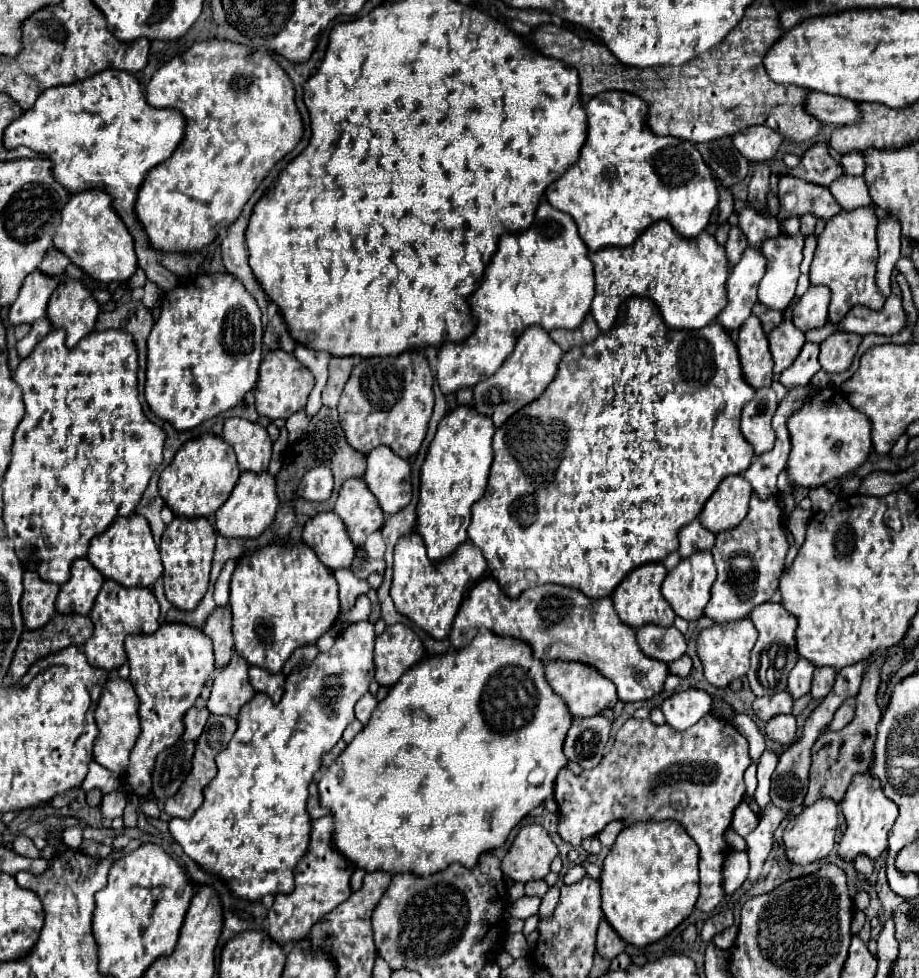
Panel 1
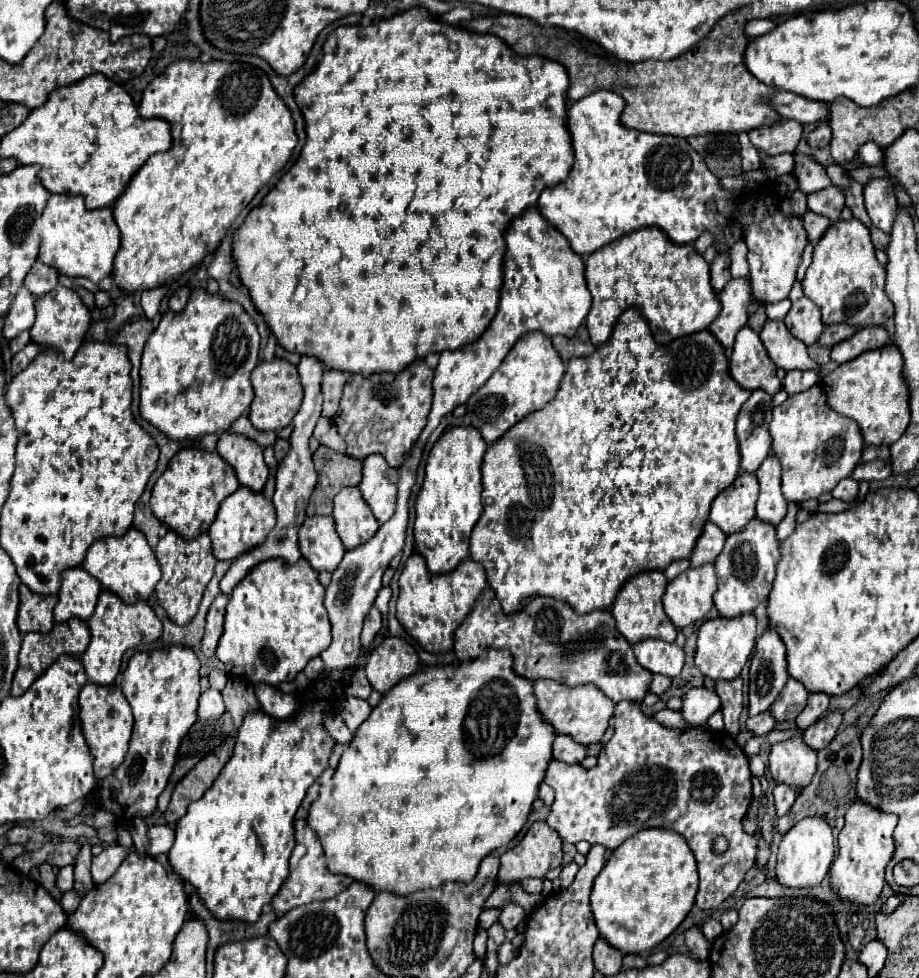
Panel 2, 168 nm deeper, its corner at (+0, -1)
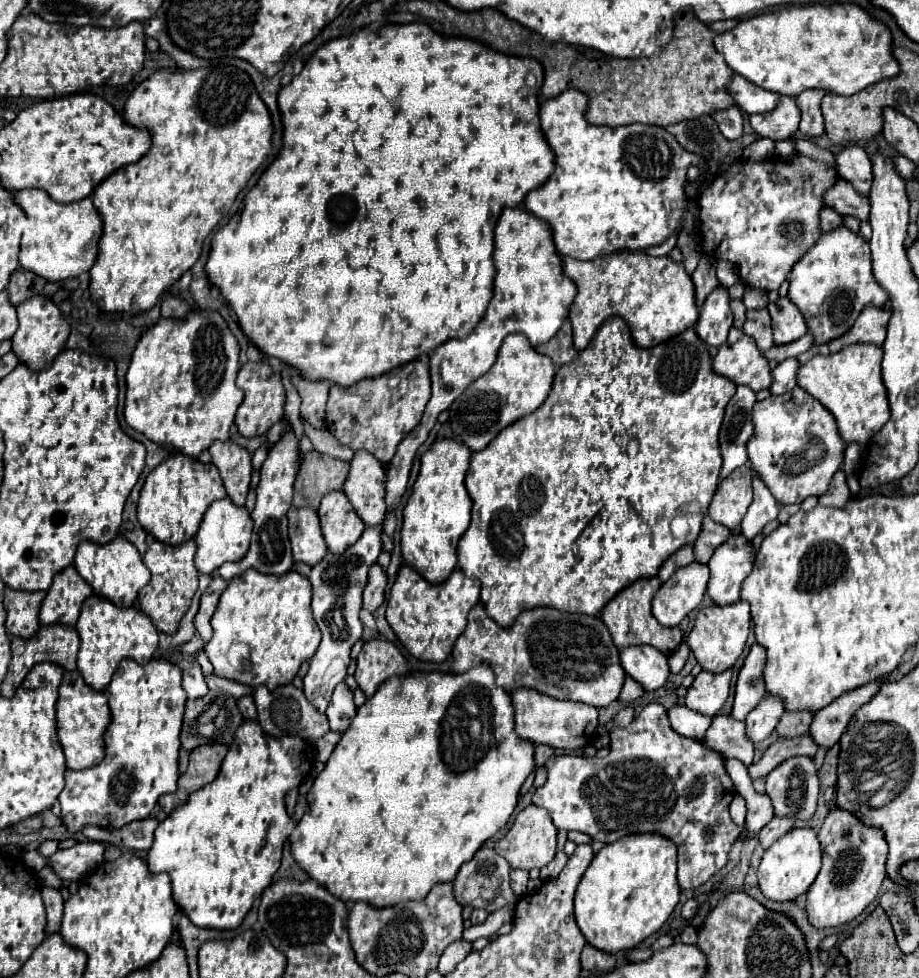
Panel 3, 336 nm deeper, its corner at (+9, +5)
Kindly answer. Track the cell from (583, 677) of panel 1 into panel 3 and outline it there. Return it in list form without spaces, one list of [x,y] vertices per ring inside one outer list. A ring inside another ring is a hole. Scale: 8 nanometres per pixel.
[[[515,689],[511,693],[515,707],[515,731],[519,737],[533,743],[545,743],[555,749],[575,749],[585,747],[597,729],[599,709],[579,703],[579,701],[561,701],[549,695],[539,693],[537,689]]]

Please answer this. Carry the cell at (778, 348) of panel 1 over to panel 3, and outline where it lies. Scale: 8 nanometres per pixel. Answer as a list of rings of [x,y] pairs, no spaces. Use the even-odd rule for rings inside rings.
[[[755,309],[755,311],[747,311],[747,321],[743,331],[755,339],[759,351],[769,351],[773,345],[773,333],[771,333],[771,317],[767,309]]]

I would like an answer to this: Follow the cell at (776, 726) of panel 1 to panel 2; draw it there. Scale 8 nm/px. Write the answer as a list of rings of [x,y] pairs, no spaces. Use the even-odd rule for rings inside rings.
[[[802,737],[774,743],[770,751],[770,773],[776,783],[786,783],[800,795],[814,777],[818,767],[816,751],[810,749]]]

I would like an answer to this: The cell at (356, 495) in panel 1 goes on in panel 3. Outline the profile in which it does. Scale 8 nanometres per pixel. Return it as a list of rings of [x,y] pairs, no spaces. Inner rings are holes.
[[[333,491],[323,497],[319,507],[319,519],[327,547],[333,553],[343,553],[361,537],[365,529],[365,523],[355,513],[343,491]]]

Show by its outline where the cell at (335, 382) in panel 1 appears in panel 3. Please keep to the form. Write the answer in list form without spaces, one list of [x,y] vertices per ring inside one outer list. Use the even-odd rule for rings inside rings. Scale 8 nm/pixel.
[[[301,373],[293,375],[293,385],[299,391],[303,403],[301,403],[301,415],[315,427],[325,425],[325,403],[331,383],[329,381],[309,381]]]

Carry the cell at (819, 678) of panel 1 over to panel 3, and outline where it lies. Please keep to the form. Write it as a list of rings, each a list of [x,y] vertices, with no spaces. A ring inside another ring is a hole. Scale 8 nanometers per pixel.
[[[807,709],[805,711],[785,711],[777,725],[779,737],[797,737],[801,733],[807,733],[811,719],[813,719],[813,713]]]

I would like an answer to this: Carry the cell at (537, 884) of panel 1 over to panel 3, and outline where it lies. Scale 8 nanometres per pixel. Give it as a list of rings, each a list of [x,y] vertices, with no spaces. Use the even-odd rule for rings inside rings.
[[[519,869],[511,871],[511,887],[513,887],[515,895],[523,895],[527,891],[527,881],[529,881],[527,871],[519,871]]]

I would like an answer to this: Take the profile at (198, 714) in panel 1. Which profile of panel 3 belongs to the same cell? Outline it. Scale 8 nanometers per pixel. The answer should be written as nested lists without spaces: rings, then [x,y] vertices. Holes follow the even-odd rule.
[[[199,665],[191,667],[189,671],[183,671],[183,687],[185,687],[189,699],[201,699],[209,693],[209,687],[205,683],[205,677],[203,677],[203,671]]]

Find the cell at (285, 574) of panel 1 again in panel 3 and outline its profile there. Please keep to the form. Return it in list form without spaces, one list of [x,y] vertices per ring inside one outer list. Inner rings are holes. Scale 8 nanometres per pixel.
[[[247,569],[239,577],[233,577],[219,599],[217,611],[211,619],[211,627],[213,627],[213,639],[203,647],[203,651],[207,653],[209,661],[215,667],[215,675],[245,683],[253,689],[259,685],[267,685],[269,689],[289,685],[297,675],[301,663],[309,661],[319,645],[319,629],[311,617],[311,585],[309,579],[297,573],[295,569],[283,575],[267,575],[257,569]],[[239,643],[249,647],[249,655],[243,659],[229,659],[229,649]]]

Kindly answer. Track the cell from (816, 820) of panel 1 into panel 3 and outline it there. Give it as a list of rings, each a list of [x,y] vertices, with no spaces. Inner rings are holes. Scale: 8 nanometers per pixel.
[[[797,827],[779,837],[763,855],[761,865],[757,869],[759,877],[759,889],[763,891],[765,897],[775,899],[775,901],[789,901],[797,899],[803,895],[815,877],[819,875],[821,869],[821,859],[823,859],[823,849],[817,839],[817,831],[811,827]]]

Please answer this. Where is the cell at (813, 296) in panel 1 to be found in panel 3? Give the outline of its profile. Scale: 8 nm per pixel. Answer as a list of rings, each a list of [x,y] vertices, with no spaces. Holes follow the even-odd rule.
[[[781,297],[779,301],[771,303],[767,309],[773,319],[771,325],[773,325],[773,337],[777,345],[793,343],[807,333],[805,317],[789,297]]]

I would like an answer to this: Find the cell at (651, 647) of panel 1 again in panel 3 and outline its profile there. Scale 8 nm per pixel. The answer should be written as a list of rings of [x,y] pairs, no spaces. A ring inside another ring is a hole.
[[[649,645],[621,649],[621,667],[629,677],[639,681],[645,691],[663,687],[669,677],[669,657]]]

